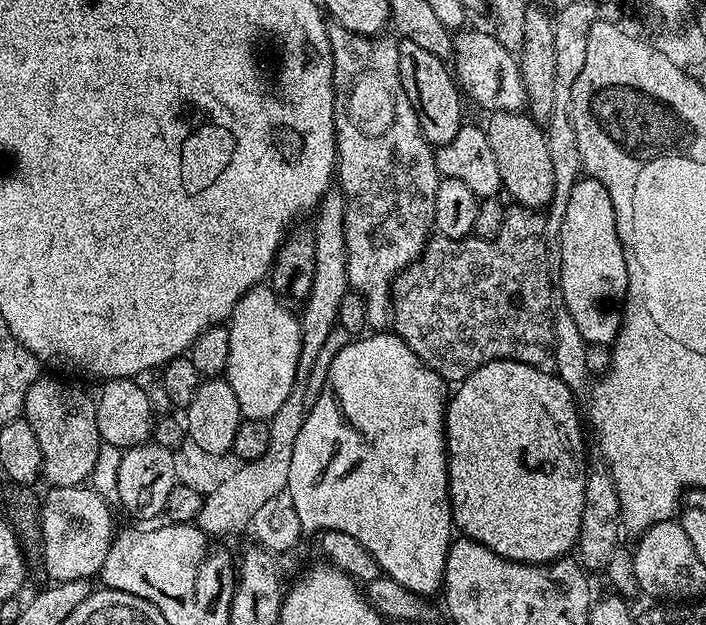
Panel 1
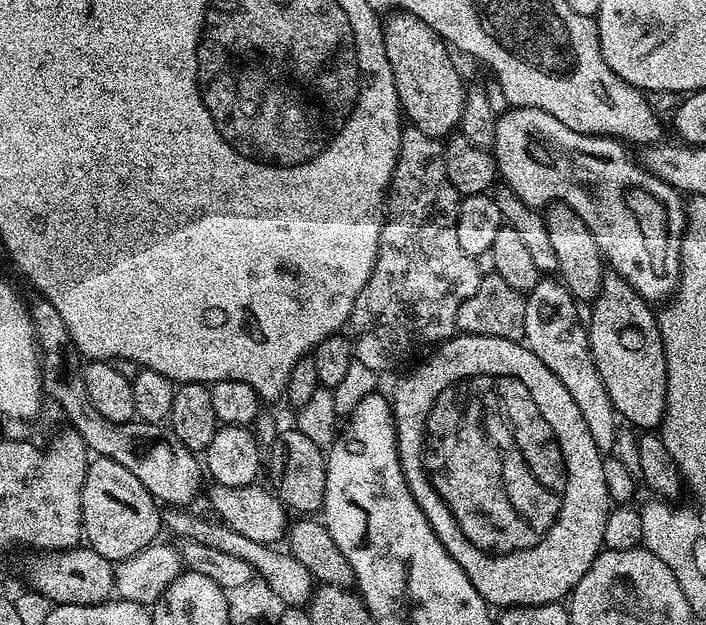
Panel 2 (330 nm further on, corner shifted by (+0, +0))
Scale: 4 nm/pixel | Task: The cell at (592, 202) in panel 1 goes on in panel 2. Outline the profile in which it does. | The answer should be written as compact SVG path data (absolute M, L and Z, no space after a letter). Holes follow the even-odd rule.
M608 274L601 279L600 293L591 301L592 317L586 320L589 350L596 363L602 385L621 421L629 420L636 430L656 430L664 423L666 410L666 354L662 346L662 334L655 311L651 312L649 301L644 300L621 276Z

